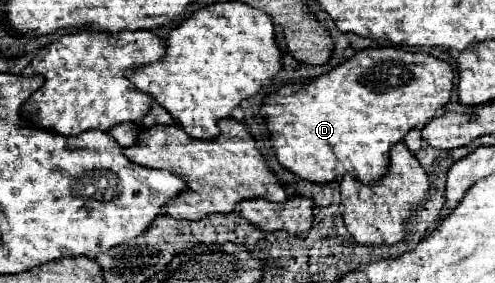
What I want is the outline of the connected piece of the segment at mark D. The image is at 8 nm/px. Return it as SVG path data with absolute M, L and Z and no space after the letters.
M379 47L379 49L363 49L363 51L357 51L351 59L343 61L339 67L331 69L329 73L323 73L319 77L313 77L313 79L307 79L307 81L293 81L293 83L287 83L283 85L281 89L273 91L271 95L267 95L263 99L263 105L261 105L261 117L267 121L267 127L269 127L269 135L273 139L273 149L275 149L275 155L277 155L277 161L281 163L281 167L285 167L287 171L295 173L297 177L305 179L305 181L311 181L311 183L331 183L335 181L337 177L345 175L345 173L351 173L357 181L361 183L375 183L379 181L379 177L383 177L387 173L387 165L389 165L389 147L399 143L403 139L403 135L407 135L411 129L415 129L417 123L425 123L429 119L433 119L437 115L437 111L449 101L451 97L451 87L453 87L453 71L451 71L451 65L445 63L445 61L439 61L427 53L409 53L409 51L403 51L403 49L395 49L395 47Z

